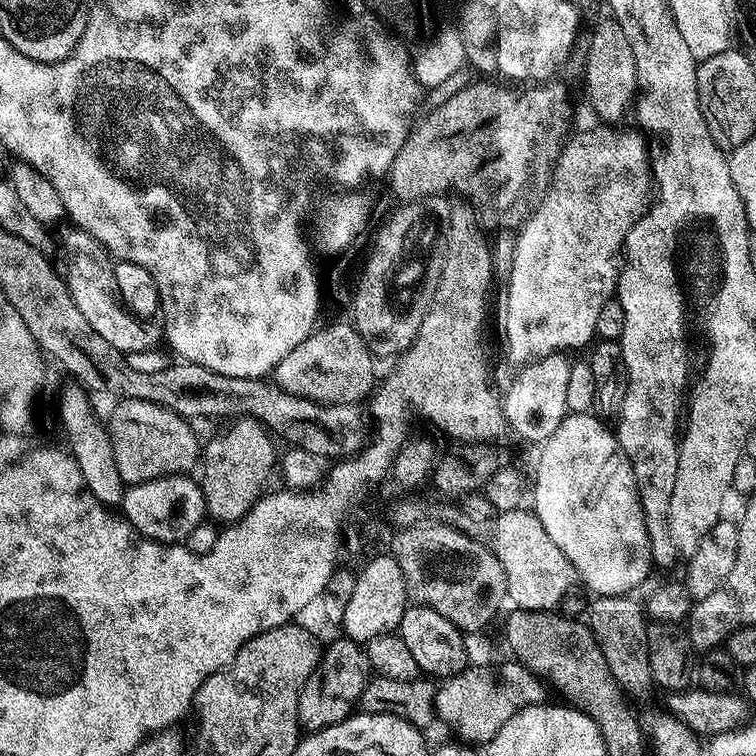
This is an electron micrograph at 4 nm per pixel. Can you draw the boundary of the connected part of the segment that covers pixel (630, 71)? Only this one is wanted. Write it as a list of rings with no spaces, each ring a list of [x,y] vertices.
[[[614,22],[600,25],[588,44],[588,57],[584,60],[584,92],[588,95],[588,104],[597,116],[597,121],[608,126],[616,126],[624,115],[633,111],[638,99],[636,86],[636,63],[634,50],[622,34],[622,26]]]

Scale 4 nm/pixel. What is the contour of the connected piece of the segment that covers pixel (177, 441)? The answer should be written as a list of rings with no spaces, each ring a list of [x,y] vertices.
[[[120,400],[117,405],[112,412],[112,421],[107,421],[106,427],[112,439],[114,462],[125,485],[146,484],[163,476],[182,476],[197,467],[202,444],[196,441],[196,432],[187,419],[145,400]]]

